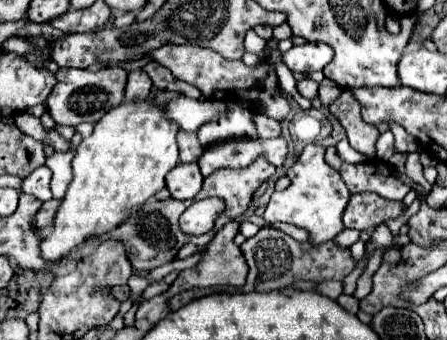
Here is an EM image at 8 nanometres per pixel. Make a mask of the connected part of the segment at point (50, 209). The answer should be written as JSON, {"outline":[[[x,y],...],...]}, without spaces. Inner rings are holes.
{"outline":[[[51,199],[51,201],[43,203],[43,207],[39,209],[39,213],[33,219],[33,227],[41,229],[41,231],[49,231],[53,227],[59,205],[61,205],[61,199]]]}

